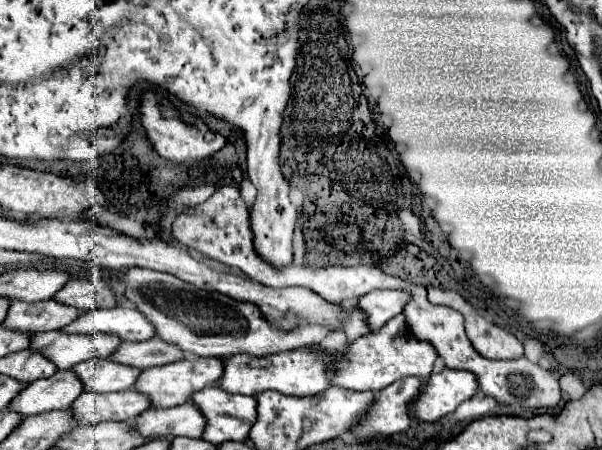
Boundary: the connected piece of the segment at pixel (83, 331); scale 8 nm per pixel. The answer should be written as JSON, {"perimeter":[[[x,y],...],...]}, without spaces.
{"perimeter":[[[111,307],[111,309],[93,309],[81,313],[75,321],[65,325],[61,329],[63,333],[75,333],[75,335],[101,335],[101,333],[113,333],[121,341],[147,341],[151,339],[153,325],[141,317],[131,307]]]}

